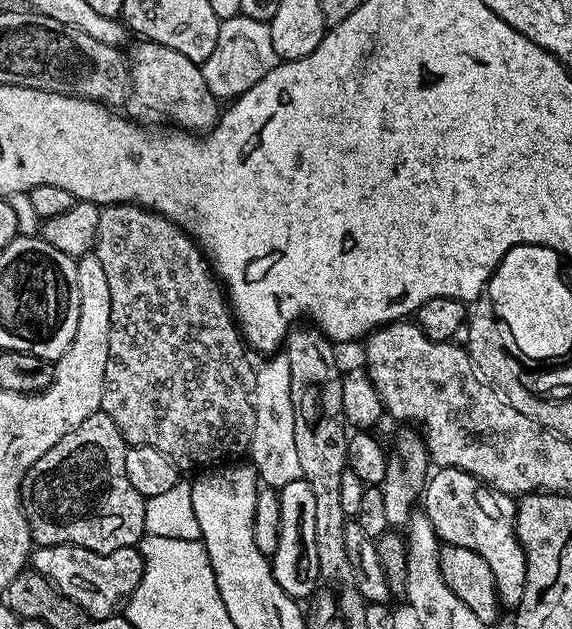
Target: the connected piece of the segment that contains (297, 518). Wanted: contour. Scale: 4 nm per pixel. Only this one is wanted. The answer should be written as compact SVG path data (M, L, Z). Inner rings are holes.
M304 480L289 483L278 490L280 503L280 527L277 549L269 557L271 570L277 583L290 597L307 599L316 591L319 577L317 563L317 539L313 535L313 522L317 511L317 503L313 499L313 491Z

